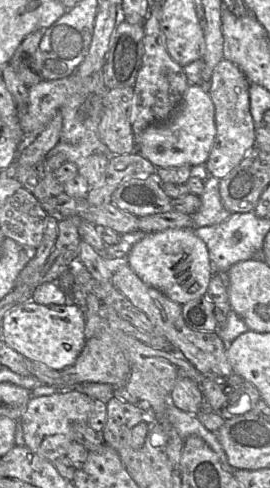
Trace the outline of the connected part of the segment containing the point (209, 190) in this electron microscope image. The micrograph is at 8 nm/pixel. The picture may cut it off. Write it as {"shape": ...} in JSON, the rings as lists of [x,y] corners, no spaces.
{"shape":[[[209,176],[205,181],[204,191],[199,196],[201,206],[196,213],[191,215],[194,229],[218,225],[230,217],[231,213],[224,208],[220,198],[219,183],[220,180],[213,176]]]}

